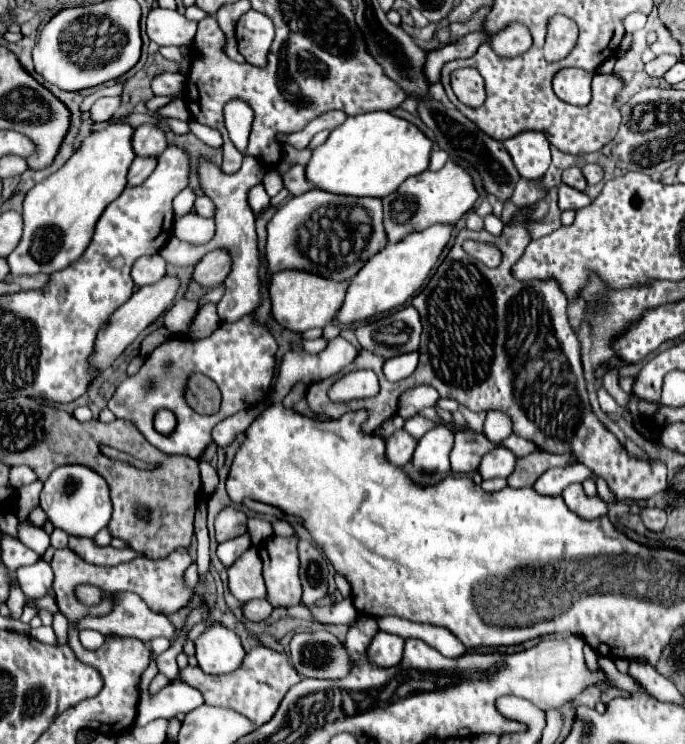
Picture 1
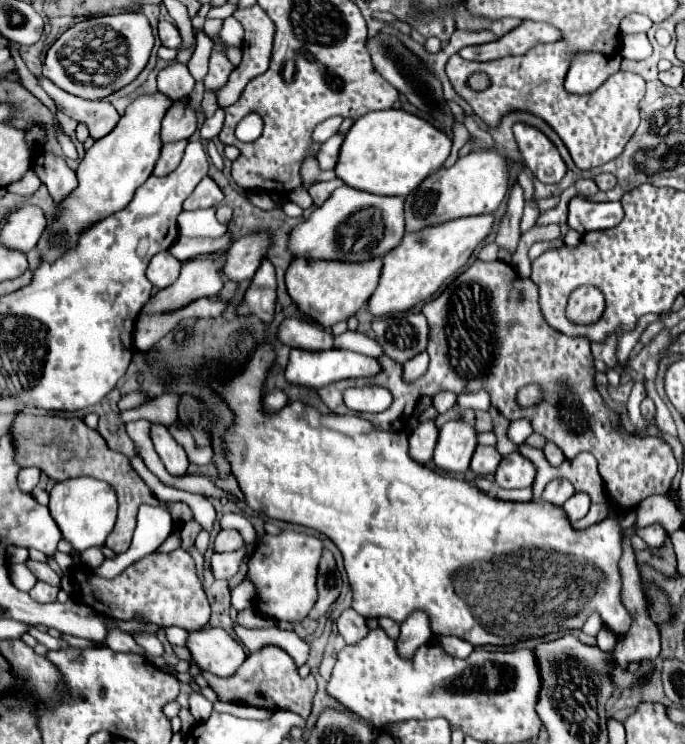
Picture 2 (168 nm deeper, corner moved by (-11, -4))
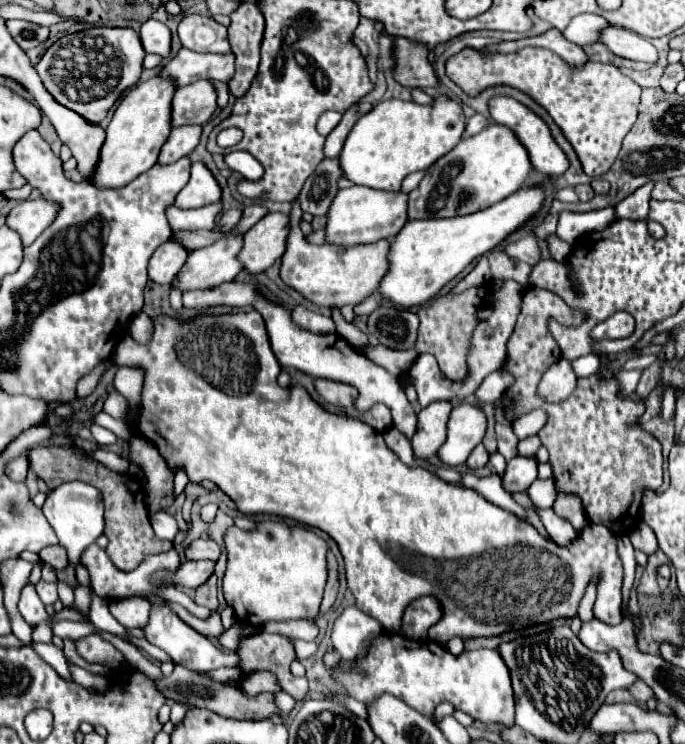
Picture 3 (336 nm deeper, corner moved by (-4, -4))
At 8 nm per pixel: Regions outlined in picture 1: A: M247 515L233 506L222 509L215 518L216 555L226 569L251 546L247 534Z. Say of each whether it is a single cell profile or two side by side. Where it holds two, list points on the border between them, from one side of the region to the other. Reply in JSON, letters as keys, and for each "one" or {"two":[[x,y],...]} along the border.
{"A":{"two":[[246,534],[242,533],[239,536],[228,538],[219,543]]}}

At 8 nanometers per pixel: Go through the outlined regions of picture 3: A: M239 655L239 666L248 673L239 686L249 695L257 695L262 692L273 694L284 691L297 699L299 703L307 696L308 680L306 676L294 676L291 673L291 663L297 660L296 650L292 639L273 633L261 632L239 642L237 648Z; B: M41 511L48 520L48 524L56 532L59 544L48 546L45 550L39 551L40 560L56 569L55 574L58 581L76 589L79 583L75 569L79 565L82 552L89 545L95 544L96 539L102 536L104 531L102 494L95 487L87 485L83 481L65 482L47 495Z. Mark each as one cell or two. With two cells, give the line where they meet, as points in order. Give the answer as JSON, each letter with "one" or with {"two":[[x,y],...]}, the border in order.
{"A":{"two":[[248,674],[252,671],[270,671],[283,689]]},"B":{"two":[[58,544],[66,552],[67,564],[63,568],[56,570]]}}

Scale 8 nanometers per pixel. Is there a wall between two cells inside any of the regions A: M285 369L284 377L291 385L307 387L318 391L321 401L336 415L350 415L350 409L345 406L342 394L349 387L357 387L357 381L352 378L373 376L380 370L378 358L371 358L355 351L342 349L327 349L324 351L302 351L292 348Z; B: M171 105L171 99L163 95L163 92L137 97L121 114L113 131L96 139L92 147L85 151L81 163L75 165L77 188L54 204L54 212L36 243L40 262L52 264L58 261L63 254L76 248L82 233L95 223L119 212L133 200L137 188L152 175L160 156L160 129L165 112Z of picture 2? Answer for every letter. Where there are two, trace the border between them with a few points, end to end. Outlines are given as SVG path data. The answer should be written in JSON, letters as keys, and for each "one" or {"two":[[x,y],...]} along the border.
{"A":{"two":[[349,378],[333,381],[317,390]]},"B":"one"}

